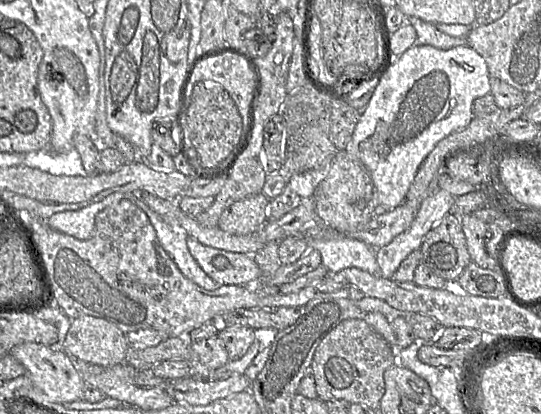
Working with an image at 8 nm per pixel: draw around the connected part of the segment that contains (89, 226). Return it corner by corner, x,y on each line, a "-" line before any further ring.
115,192
107,195
102,200
95,202
91,205
83,207
78,210
67,210
63,212
58,212
53,214
47,219
47,224
53,230
67,234
79,240
88,240
94,235
95,231
95,219
99,212
103,211
105,208
120,202
124,197
128,197
126,194
136,194
136,193
148,193
148,192
132,192
132,193
121,193

